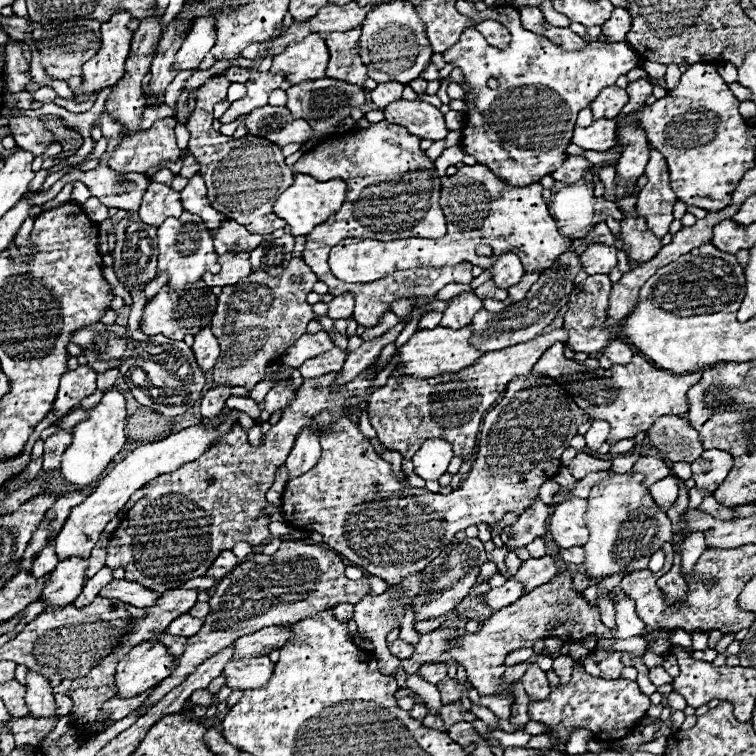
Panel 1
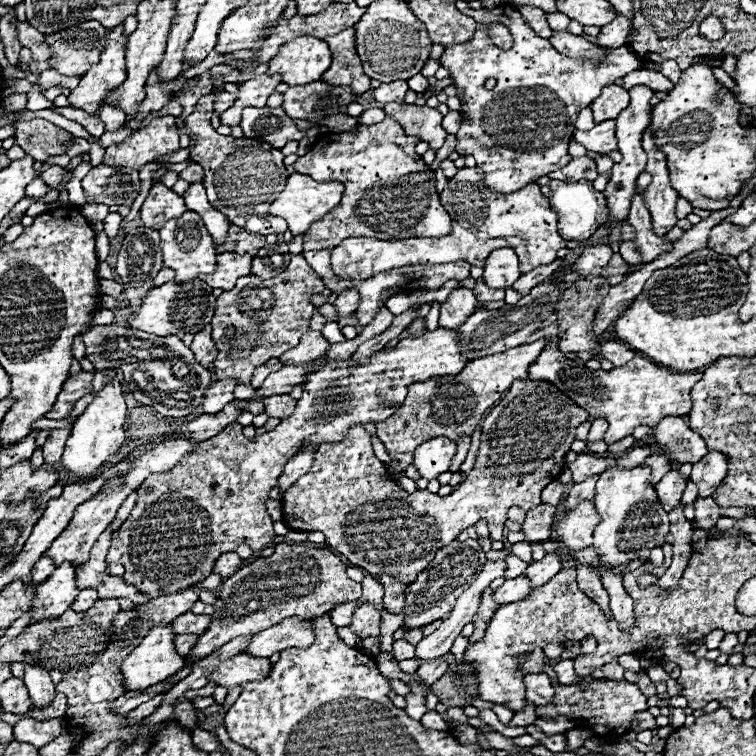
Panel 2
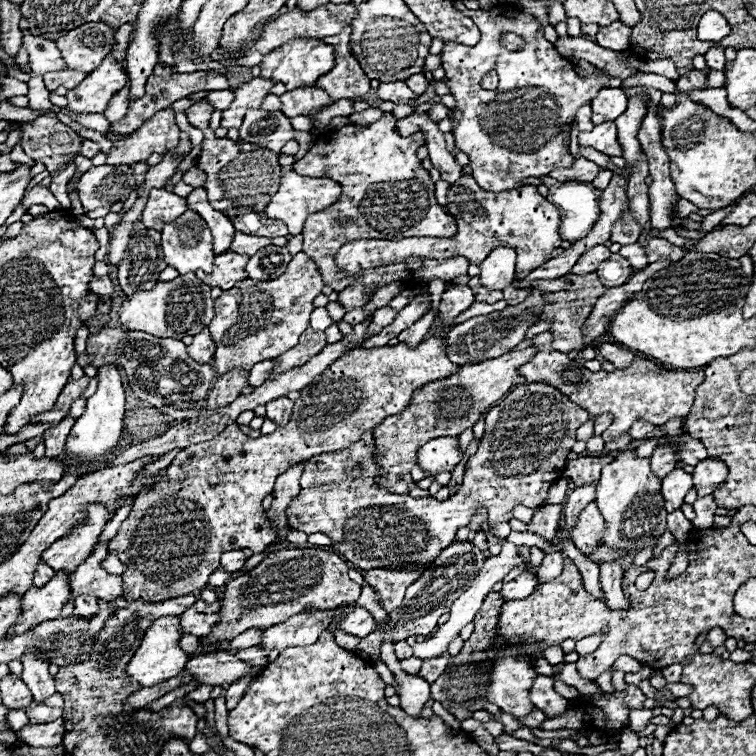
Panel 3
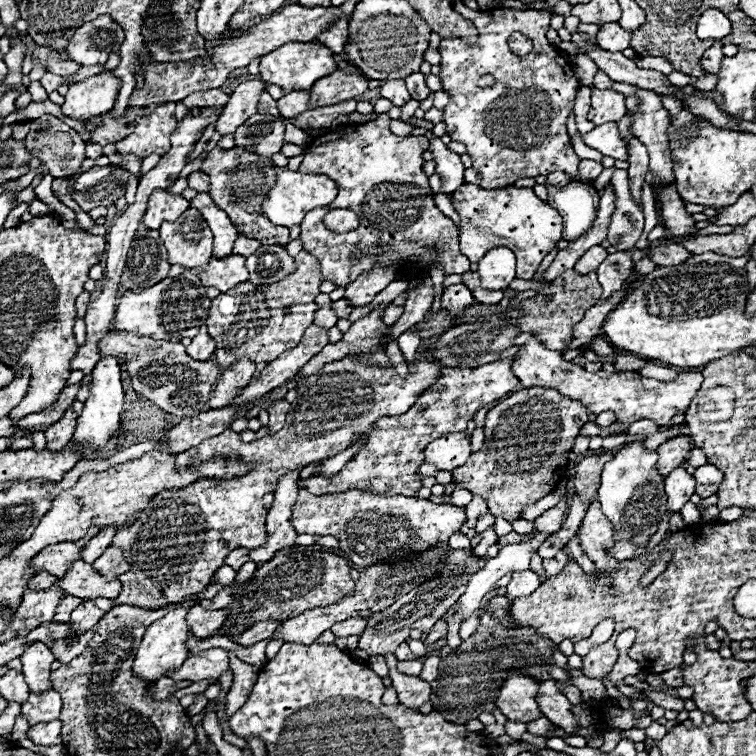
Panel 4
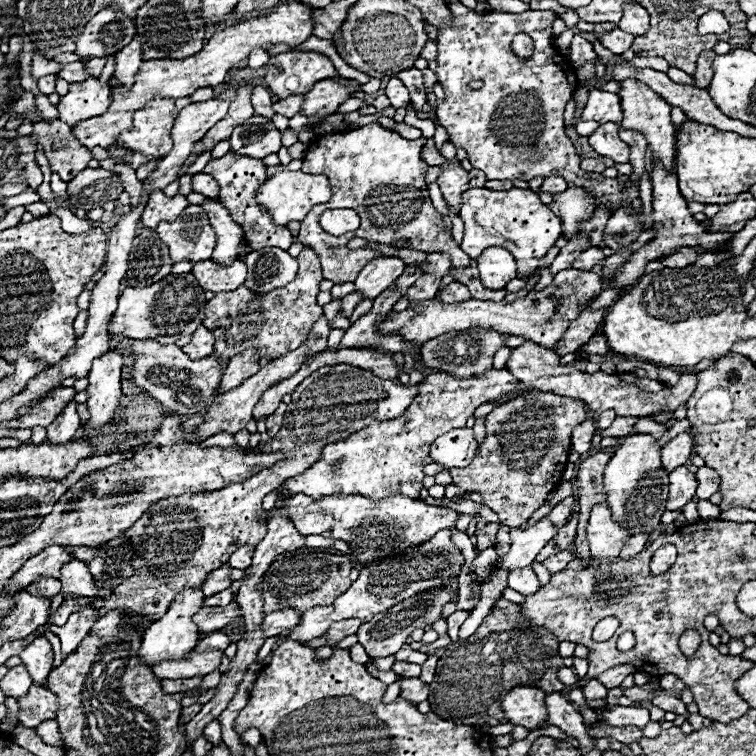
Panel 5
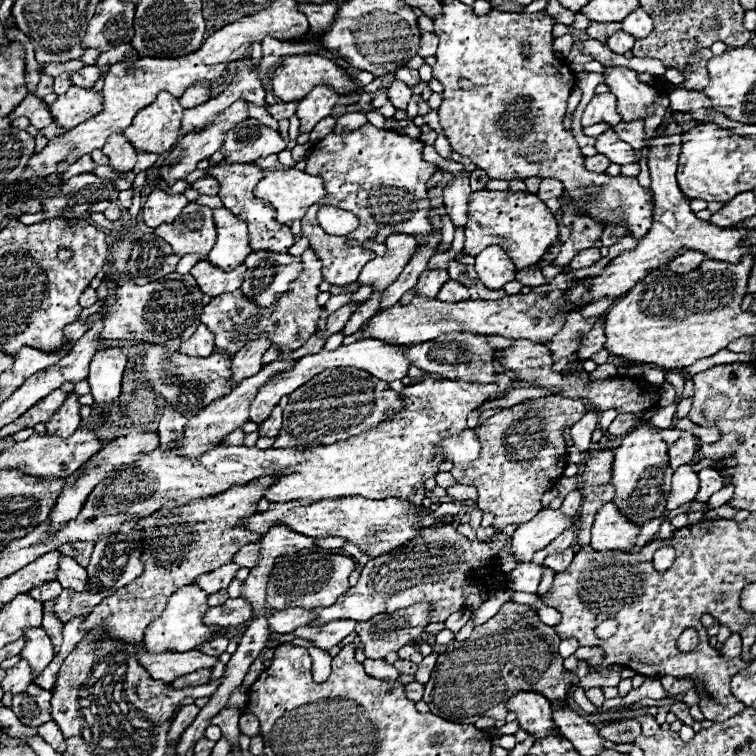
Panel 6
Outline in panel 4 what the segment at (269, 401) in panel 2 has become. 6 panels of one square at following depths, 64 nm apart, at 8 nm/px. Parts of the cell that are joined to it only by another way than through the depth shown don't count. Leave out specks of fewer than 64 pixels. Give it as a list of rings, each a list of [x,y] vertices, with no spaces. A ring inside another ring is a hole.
[[[278,400],[272,408],[270,408],[270,422],[268,422],[268,430],[270,432],[278,432],[278,428],[284,426],[284,420],[286,420],[286,412],[290,410],[290,402],[286,400]]]

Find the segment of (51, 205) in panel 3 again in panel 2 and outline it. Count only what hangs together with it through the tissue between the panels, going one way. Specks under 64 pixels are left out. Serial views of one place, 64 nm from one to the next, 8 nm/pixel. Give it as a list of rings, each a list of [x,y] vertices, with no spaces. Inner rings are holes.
[[[34,178],[34,180],[26,186],[26,196],[28,196],[28,198],[34,198],[34,200],[44,198],[48,192],[50,192],[50,188],[44,184],[42,178]]]

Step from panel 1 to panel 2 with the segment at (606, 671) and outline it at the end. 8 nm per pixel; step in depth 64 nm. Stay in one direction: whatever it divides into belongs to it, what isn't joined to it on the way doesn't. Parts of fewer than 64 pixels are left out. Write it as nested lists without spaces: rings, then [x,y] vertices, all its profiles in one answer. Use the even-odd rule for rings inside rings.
[[[612,660],[606,666],[602,666],[602,672],[604,672],[604,676],[608,680],[624,680],[624,668],[616,660]]]

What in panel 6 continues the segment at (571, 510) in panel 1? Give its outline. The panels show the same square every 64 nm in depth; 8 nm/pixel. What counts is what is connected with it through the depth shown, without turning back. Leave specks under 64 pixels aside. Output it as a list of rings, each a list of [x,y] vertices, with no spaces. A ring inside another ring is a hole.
[[[608,502],[598,510],[594,518],[590,546],[598,552],[630,550],[636,546],[638,534],[640,526],[626,520],[626,516],[622,516],[618,508],[612,502]]]

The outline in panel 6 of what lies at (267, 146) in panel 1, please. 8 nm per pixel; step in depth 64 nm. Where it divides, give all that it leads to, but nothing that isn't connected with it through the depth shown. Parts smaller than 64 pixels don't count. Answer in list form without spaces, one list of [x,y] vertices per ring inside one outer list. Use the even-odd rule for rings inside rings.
[[[222,160],[216,166],[210,166],[210,174],[220,182],[220,200],[224,202],[224,208],[228,208],[230,212],[234,212],[234,216],[238,216],[240,220],[248,222],[248,232],[250,232],[250,246],[252,250],[272,250],[272,252],[288,252],[294,242],[296,236],[292,234],[292,230],[286,224],[278,224],[274,220],[272,208],[270,204],[258,200],[252,190],[256,188],[256,184],[262,180],[262,170],[254,164],[230,164],[226,160]]]

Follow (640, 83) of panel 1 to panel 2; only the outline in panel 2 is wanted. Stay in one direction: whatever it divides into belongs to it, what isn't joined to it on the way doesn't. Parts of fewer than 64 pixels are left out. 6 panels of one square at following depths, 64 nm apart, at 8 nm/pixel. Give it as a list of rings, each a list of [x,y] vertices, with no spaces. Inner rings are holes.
[[[634,86],[630,90],[630,104],[626,110],[620,112],[620,116],[616,118],[616,136],[618,136],[618,150],[622,154],[622,162],[614,164],[612,168],[612,178],[604,190],[606,194],[606,208],[608,208],[608,220],[602,224],[608,232],[612,230],[612,224],[626,220],[628,210],[630,210],[630,200],[634,196],[634,186],[636,186],[636,178],[638,174],[644,170],[646,166],[646,152],[642,150],[640,138],[644,128],[650,122],[650,98],[652,98],[652,90],[646,86]]]

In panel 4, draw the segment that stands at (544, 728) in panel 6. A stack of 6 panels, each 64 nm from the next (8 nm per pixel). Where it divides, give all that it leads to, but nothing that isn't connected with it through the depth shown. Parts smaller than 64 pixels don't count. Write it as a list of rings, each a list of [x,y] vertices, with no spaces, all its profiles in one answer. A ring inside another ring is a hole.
[[[510,670],[506,672],[504,686],[498,692],[496,706],[508,720],[528,724],[542,716],[534,696],[538,696],[538,683],[534,678],[520,670]]]

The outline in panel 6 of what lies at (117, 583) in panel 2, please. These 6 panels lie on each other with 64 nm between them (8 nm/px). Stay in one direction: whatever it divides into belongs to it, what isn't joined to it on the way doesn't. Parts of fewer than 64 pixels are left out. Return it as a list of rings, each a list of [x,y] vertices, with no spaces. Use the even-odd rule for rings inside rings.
[[[62,556],[58,564],[56,580],[62,584],[62,588],[72,588],[72,590],[82,592],[86,588],[88,576],[86,576],[86,570],[72,556]]]

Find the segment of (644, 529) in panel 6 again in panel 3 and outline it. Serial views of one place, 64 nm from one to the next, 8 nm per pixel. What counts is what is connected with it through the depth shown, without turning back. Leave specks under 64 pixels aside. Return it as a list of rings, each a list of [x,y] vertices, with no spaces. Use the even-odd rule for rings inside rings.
[[[600,546],[600,548],[598,548],[598,550],[596,550],[596,552],[594,552],[594,554],[590,554],[590,556],[588,556],[588,558],[590,558],[590,560],[594,560],[594,562],[598,562],[598,561],[612,561],[620,559],[621,557],[623,557],[626,554],[626,552],[624,552],[621,549],[618,550],[613,550],[607,546]]]

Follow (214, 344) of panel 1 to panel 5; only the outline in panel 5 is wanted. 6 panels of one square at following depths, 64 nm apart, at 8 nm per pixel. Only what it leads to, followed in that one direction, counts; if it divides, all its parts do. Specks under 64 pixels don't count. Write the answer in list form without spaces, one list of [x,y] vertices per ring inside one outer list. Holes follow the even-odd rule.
[[[198,326],[198,330],[192,334],[192,340],[182,346],[182,350],[190,356],[190,358],[206,358],[212,356],[214,352],[214,336],[208,328]]]

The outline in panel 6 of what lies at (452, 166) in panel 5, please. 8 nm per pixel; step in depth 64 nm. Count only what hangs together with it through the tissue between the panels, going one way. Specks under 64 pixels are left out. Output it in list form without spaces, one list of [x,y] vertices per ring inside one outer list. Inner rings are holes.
[[[452,178],[452,182],[444,190],[444,204],[452,224],[458,228],[466,228],[468,224],[468,198],[470,198],[468,178]]]

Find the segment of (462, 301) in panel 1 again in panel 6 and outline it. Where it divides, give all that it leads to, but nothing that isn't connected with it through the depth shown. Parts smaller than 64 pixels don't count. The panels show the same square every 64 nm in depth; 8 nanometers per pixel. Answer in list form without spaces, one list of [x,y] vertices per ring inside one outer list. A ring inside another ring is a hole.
[[[448,280],[448,282],[440,288],[440,292],[438,292],[436,298],[438,298],[438,300],[468,300],[470,294],[468,294],[468,288],[462,286],[460,282]]]

